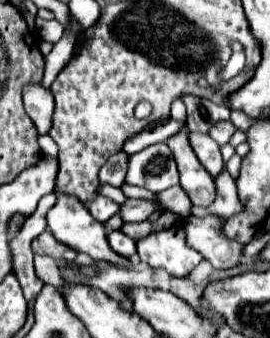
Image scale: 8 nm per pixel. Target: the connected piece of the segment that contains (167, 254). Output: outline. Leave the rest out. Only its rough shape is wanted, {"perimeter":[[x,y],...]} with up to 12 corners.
{"perimeter":[[183,223],[141,239],[143,263],[185,277],[203,261]]}

